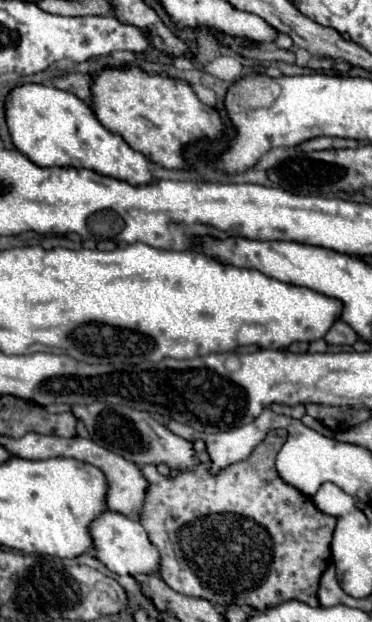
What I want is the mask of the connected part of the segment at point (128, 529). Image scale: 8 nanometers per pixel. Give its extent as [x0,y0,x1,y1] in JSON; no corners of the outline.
[88,510,160,576]

